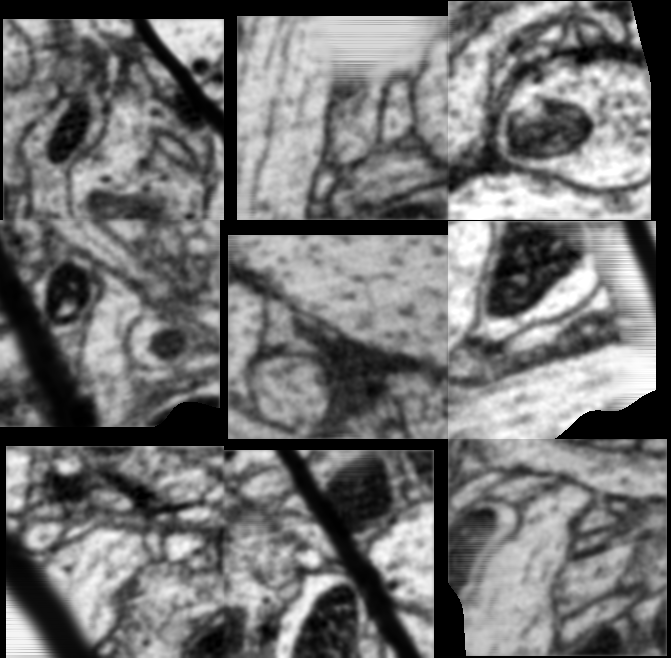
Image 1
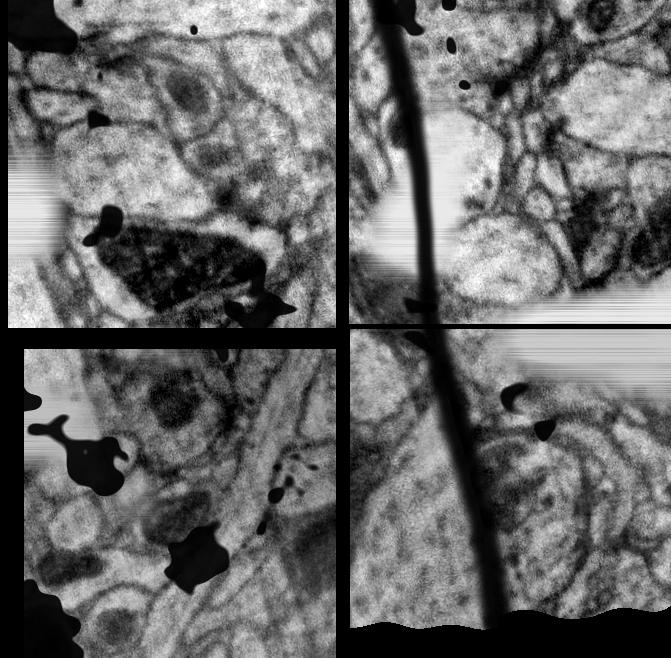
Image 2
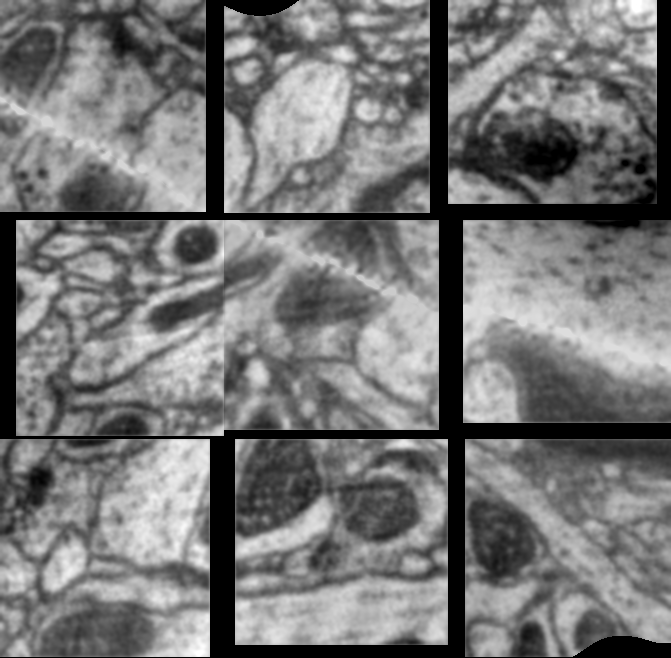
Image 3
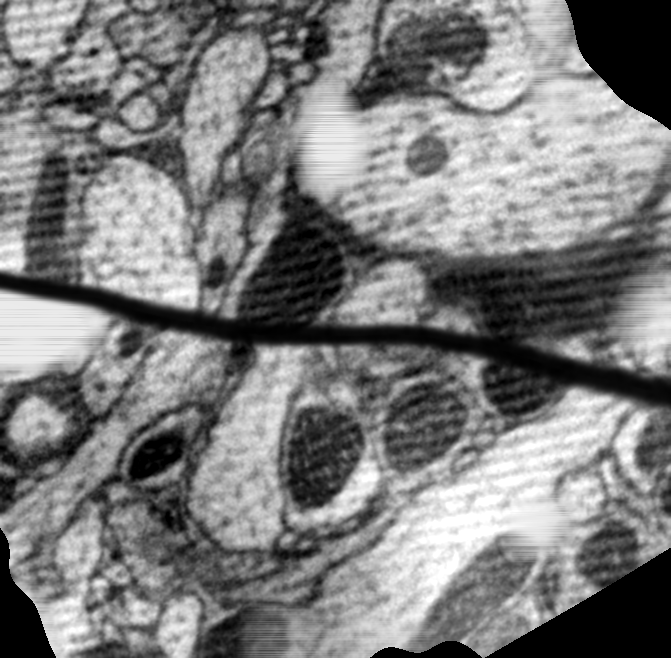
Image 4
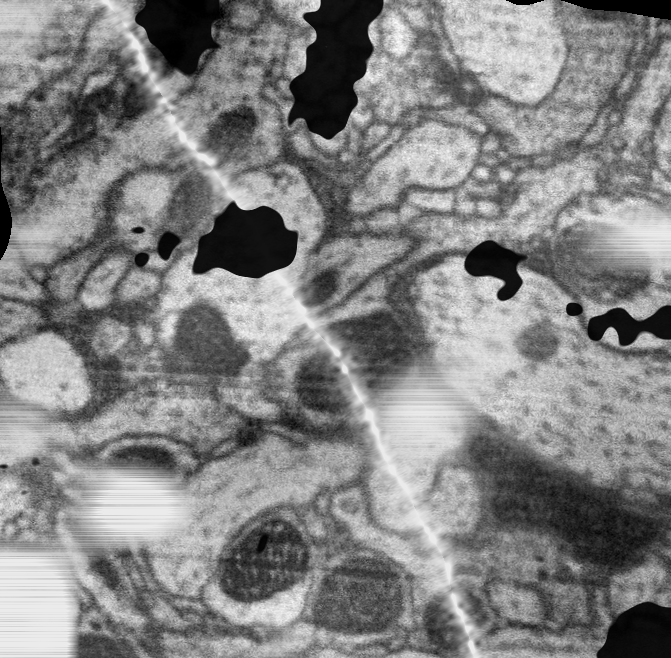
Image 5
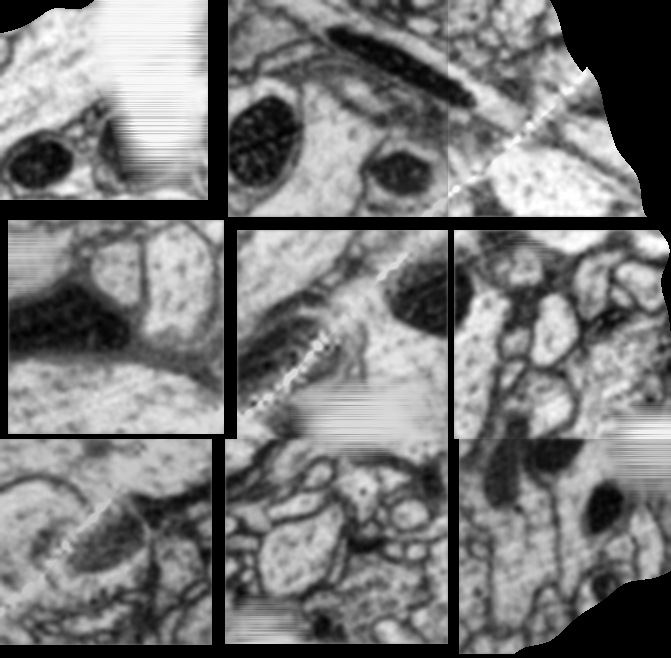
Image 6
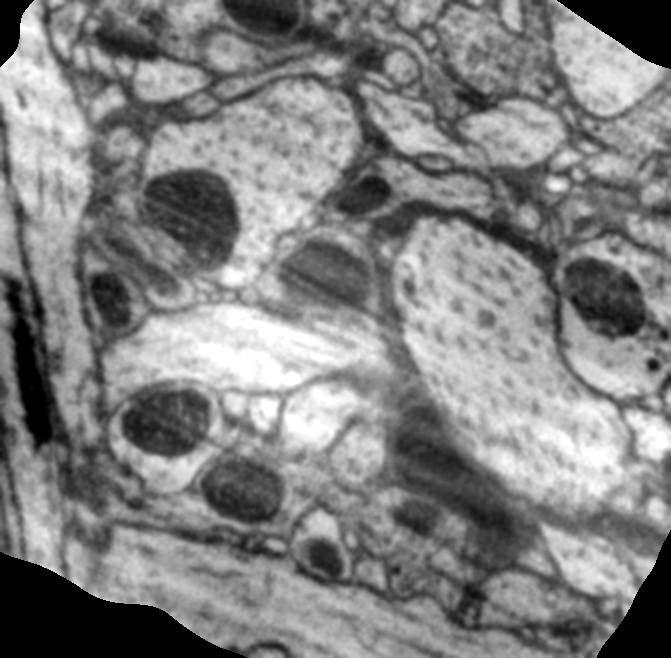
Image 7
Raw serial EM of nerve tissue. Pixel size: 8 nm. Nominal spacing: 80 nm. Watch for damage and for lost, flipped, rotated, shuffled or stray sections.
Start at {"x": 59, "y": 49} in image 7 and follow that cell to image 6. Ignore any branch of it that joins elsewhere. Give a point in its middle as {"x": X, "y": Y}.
{"x": 651, "y": 286}

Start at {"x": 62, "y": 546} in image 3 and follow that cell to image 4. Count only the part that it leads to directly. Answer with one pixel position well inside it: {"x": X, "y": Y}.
{"x": 176, "y": 632}

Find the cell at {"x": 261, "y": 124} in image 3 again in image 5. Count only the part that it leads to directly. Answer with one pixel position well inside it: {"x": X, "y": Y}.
{"x": 436, "y": 155}

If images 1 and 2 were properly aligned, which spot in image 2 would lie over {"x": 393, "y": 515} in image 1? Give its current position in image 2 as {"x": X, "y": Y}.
{"x": 401, "y": 345}

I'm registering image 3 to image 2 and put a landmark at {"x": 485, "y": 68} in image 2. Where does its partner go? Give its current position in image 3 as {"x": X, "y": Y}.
{"x": 110, "y": 82}

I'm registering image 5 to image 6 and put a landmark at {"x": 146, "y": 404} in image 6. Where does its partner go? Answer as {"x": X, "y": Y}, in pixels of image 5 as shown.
{"x": 485, "y": 375}

